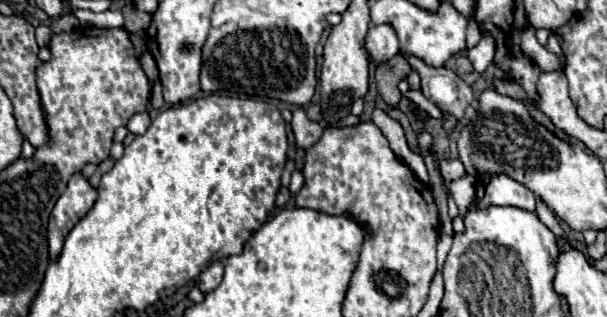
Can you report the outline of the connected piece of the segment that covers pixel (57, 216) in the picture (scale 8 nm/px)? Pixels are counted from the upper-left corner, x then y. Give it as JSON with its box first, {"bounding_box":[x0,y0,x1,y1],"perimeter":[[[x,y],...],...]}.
{"bounding_box":[48,172,98,260],"perimeter":[[[82,172],[72,174],[64,194],[56,200],[48,222],[48,246],[52,260],[58,258],[66,234],[76,226],[82,216],[86,216],[96,198],[98,190],[88,182],[88,178]]]}

